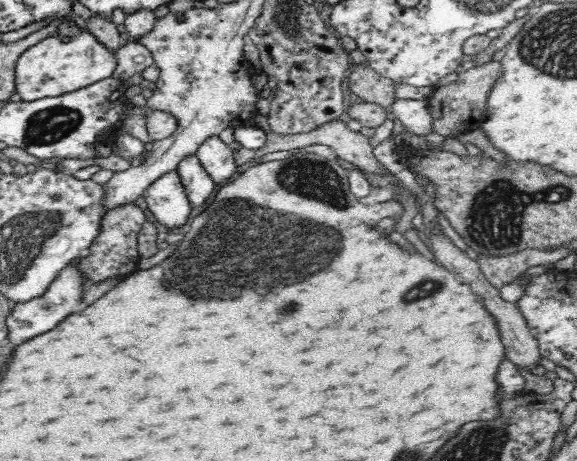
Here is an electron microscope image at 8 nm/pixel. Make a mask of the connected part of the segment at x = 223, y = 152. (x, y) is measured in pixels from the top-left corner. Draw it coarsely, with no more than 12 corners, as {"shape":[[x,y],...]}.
{"shape":[[218,135],[200,144],[196,153],[217,184],[236,173],[234,152]]}

